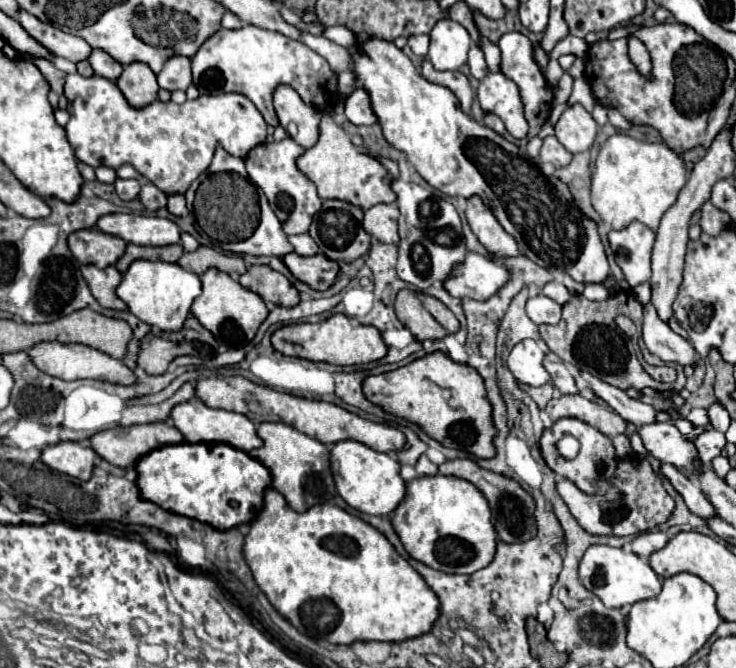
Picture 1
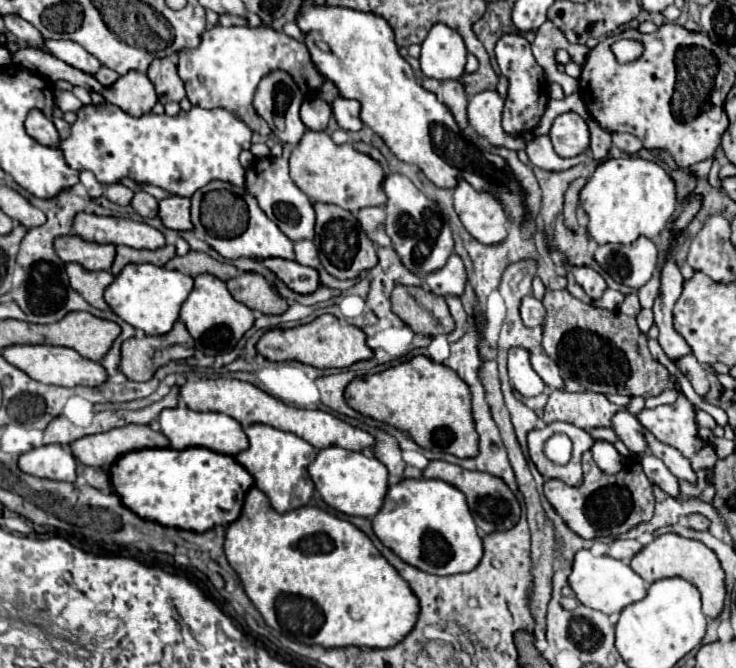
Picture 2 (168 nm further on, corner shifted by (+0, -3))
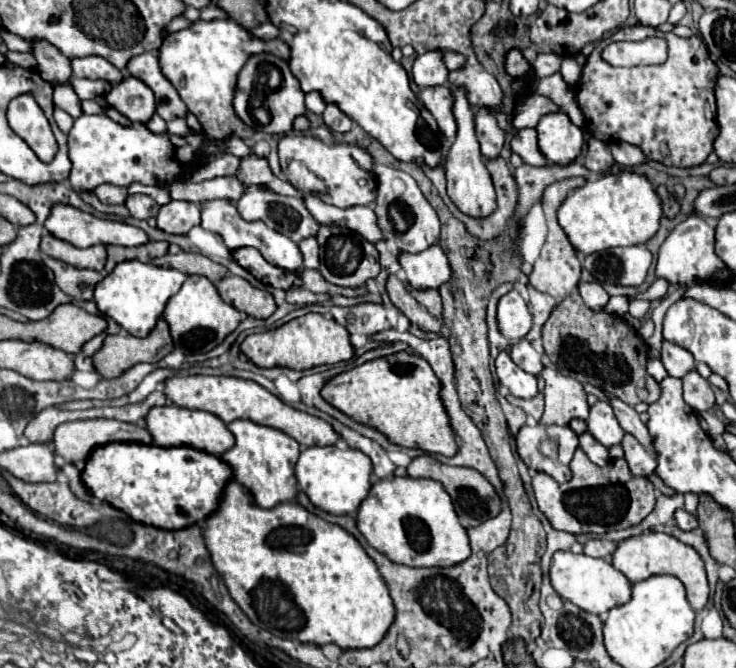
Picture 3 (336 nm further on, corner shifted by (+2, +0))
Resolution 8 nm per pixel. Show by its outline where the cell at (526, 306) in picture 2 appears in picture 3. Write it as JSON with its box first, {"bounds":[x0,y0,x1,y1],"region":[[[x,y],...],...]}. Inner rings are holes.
{"bounds":[497,289,533,343],"region":[[[511,289],[499,299],[497,325],[499,325],[499,333],[505,339],[509,339],[509,343],[517,343],[519,339],[523,339],[529,333],[531,323],[533,317],[529,313],[529,307],[515,289]]]}

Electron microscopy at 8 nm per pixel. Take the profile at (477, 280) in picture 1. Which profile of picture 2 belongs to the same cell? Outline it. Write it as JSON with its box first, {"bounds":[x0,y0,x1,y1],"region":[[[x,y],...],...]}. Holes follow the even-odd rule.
{"bounds":[425,254,467,296],"region":[[[451,254],[449,262],[441,270],[425,276],[425,288],[429,288],[437,296],[461,296],[465,292],[465,284],[467,270],[457,254]]]}

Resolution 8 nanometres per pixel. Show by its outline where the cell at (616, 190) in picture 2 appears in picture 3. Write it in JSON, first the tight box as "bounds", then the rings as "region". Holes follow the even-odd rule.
{"bounds":[557,169,661,255],"region":[[[629,169],[587,181],[583,187],[571,191],[557,211],[557,221],[569,243],[575,251],[585,255],[611,247],[633,247],[647,243],[657,233],[661,217],[661,199],[657,197],[653,185],[643,175]]]}

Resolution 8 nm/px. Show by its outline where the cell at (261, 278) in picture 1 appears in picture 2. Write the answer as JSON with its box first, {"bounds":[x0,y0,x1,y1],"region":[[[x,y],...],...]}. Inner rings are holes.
{"bounds":[227,272,289,314],"region":[[[241,272],[237,278],[227,282],[227,288],[235,300],[263,314],[283,314],[289,308],[287,300],[261,274],[255,272]]]}

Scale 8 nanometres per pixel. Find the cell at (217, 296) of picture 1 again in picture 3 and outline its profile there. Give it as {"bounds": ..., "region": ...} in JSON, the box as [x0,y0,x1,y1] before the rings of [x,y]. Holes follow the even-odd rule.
{"bounds":[163,275,239,353],"region":[[[189,275],[181,291],[173,295],[165,305],[163,319],[169,323],[175,347],[183,349],[185,353],[207,353],[217,347],[231,331],[235,331],[235,327],[239,325],[239,311],[233,305],[223,303],[215,285],[209,279]]]}

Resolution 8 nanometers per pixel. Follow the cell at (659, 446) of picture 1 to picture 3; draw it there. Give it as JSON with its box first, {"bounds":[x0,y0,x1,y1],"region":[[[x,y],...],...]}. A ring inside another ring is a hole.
{"bounds":[585,401,625,447],"region":[[[597,401],[589,409],[589,419],[585,419],[585,423],[587,423],[587,431],[605,447],[619,445],[625,435],[617,417],[613,415],[613,409],[605,401]]]}

